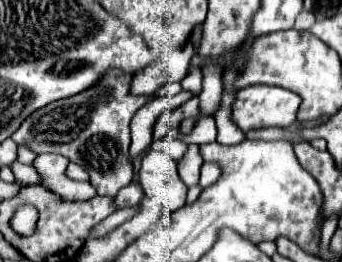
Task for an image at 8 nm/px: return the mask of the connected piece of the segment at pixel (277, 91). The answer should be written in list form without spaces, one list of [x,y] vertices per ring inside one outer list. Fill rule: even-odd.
[[[248,86],[234,96],[232,122],[246,134],[258,128],[288,128],[296,122],[300,96],[276,86]]]

